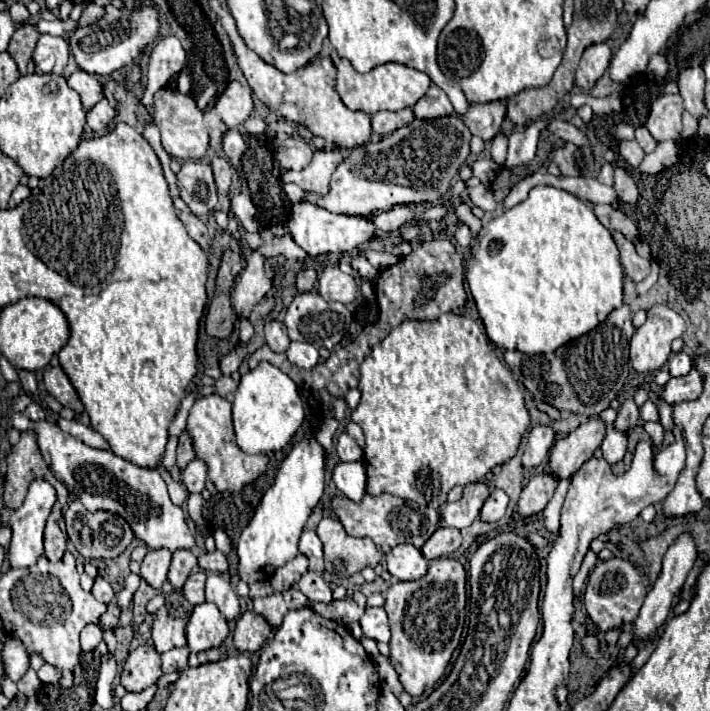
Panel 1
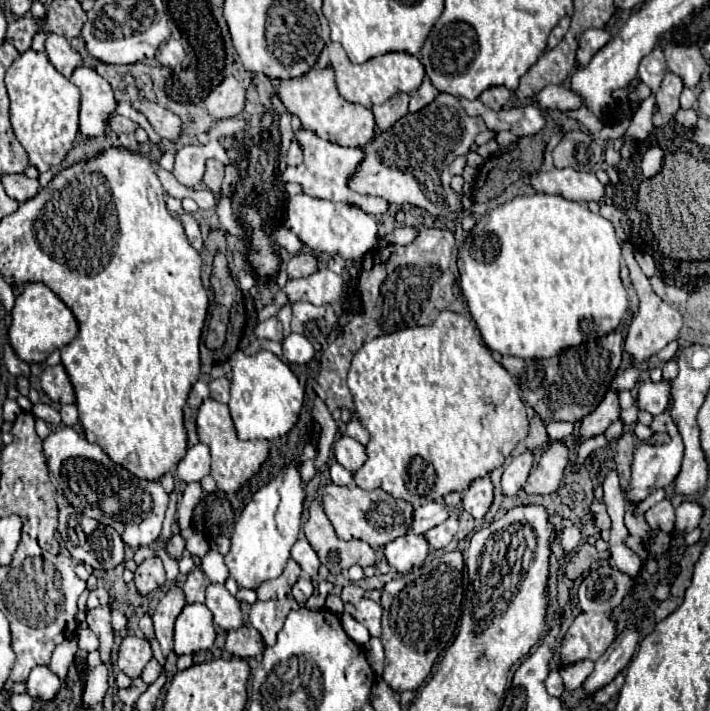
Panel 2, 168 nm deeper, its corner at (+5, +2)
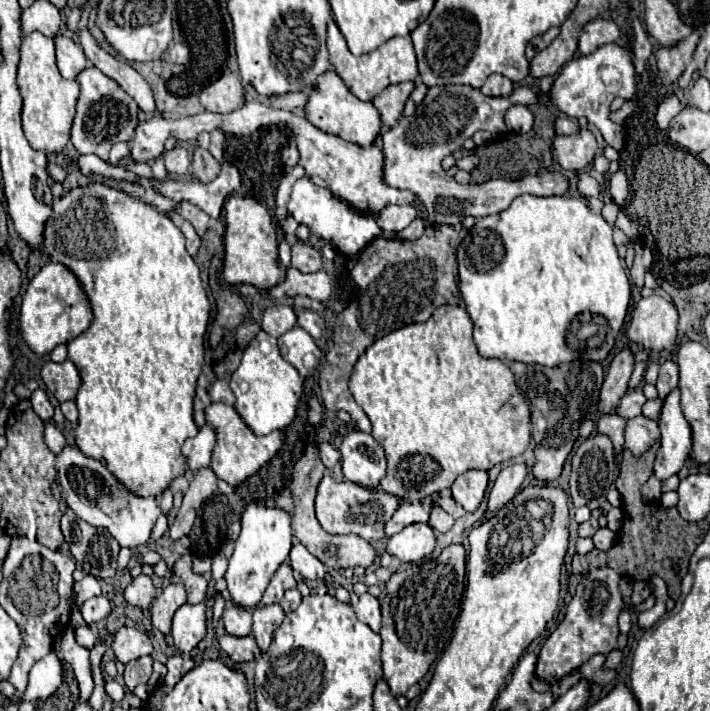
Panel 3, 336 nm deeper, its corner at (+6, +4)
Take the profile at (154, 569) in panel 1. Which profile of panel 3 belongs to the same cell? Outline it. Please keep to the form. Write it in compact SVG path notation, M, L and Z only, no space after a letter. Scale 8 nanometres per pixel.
M141 574L141 576L133 578L133 582L125 588L123 596L131 606L141 608L141 610L149 610L153 598L155 598L155 586L149 576Z

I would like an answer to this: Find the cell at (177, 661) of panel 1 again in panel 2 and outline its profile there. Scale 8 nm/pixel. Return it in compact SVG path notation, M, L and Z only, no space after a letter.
M152 658L152 660L146 664L144 672L142 672L142 680L144 680L146 684L152 684L160 674L162 674L162 664L160 664L156 658Z

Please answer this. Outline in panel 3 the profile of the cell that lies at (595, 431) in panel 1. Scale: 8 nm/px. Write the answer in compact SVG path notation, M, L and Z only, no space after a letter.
M625 346L621 352L615 354L615 358L605 374L605 382L601 386L601 400L599 400L601 414L611 414L615 410L621 396L629 388L629 378L633 374L633 366L635 366L635 358L633 358L633 352L629 346Z

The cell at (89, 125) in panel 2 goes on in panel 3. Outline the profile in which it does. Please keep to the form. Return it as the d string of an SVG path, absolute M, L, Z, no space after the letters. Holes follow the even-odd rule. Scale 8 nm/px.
M85 68L77 82L81 84L81 94L77 100L77 116L73 120L71 128L71 142L81 154L97 154L99 158L107 160L109 150L117 142L129 142L135 134L135 128L139 124L139 106L135 100L109 76L105 76L97 68ZM131 108L135 108L135 120L131 118Z

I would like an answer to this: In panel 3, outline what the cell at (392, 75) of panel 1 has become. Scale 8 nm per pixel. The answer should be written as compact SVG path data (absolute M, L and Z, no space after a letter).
M329 20L329 28L327 28L327 50L329 50L329 58L331 64L335 68L335 72L343 78L343 82L349 86L349 90L361 98L361 100L373 100L383 88L387 88L389 84L399 84L399 82L407 82L407 80L415 80L419 76L417 72L417 60L415 60L415 52L413 52L413 44L409 36L395 36L391 40L387 40L385 44L381 44L377 50L363 54L363 56L353 56L347 48L347 42L341 34L341 30L337 28L335 20Z

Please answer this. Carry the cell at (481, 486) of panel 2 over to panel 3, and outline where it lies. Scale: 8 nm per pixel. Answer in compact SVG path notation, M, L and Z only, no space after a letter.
M467 470L451 484L451 494L455 494L455 502L461 504L467 512L475 512L481 504L487 488L487 472L485 470Z

